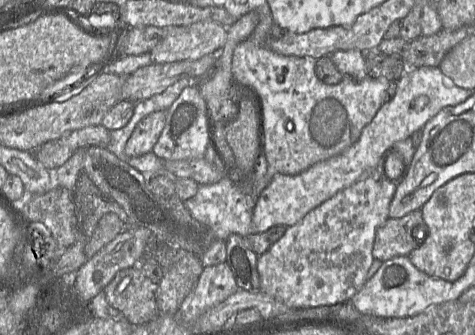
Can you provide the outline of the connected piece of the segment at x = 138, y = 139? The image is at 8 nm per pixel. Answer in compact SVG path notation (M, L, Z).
M156 111L144 117L135 127L126 146L128 157L137 157L152 151L165 124L166 111Z

